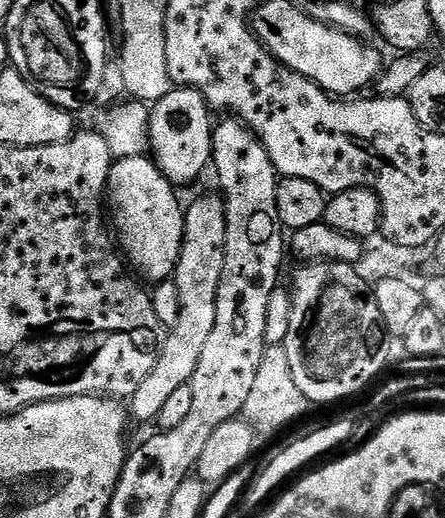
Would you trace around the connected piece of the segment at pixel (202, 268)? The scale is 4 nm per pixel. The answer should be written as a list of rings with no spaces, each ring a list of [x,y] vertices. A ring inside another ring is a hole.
[[[215,195],[198,197],[192,205],[187,205],[184,213],[182,254],[174,273],[178,298],[182,298],[182,310],[178,314],[178,322],[163,337],[160,356],[154,362],[154,370],[146,374],[146,378],[130,398],[130,416],[133,421],[156,421],[158,413],[162,411],[162,405],[170,399],[174,390],[188,383],[194,370],[198,370],[198,358],[214,330],[216,295],[218,282],[222,278],[228,225],[228,215],[224,212],[224,197]]]

